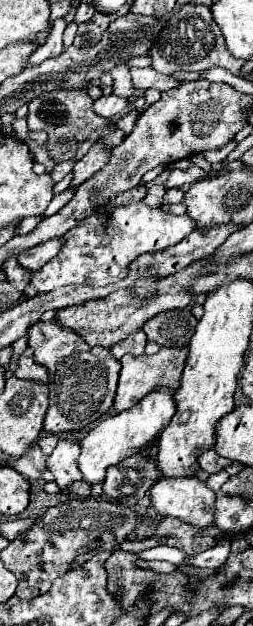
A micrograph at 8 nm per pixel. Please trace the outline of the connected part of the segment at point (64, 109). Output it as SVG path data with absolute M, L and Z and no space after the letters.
M73 89L73 91L49 91L39 95L29 103L29 115L27 125L31 131L47 131L47 153L55 163L71 161L77 155L77 149L87 137L97 129L107 129L108 136L100 139L100 143L109 147L116 147L126 137L120 129L115 129L113 123L99 117L91 109L93 99L87 95L85 89Z

